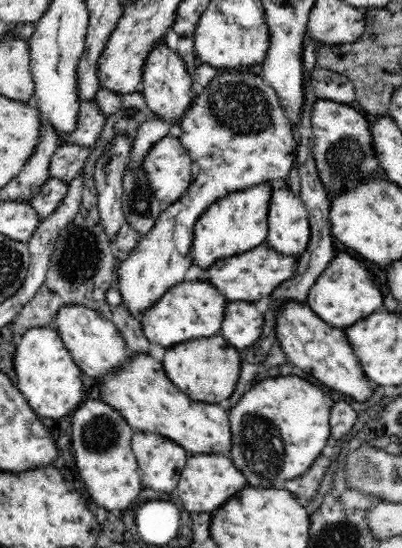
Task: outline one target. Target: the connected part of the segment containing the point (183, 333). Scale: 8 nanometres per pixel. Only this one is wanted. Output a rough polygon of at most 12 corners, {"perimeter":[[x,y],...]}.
{"perimeter":[[183,281],[143,310],[140,330],[165,348],[219,332],[227,300]]}

